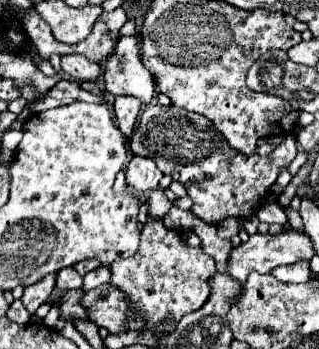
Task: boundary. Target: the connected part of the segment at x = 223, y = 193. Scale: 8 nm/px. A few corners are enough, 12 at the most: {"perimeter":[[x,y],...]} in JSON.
{"perimeter":[[149,104],[131,136],[207,224],[257,214],[297,156],[239,154],[209,118]]}

